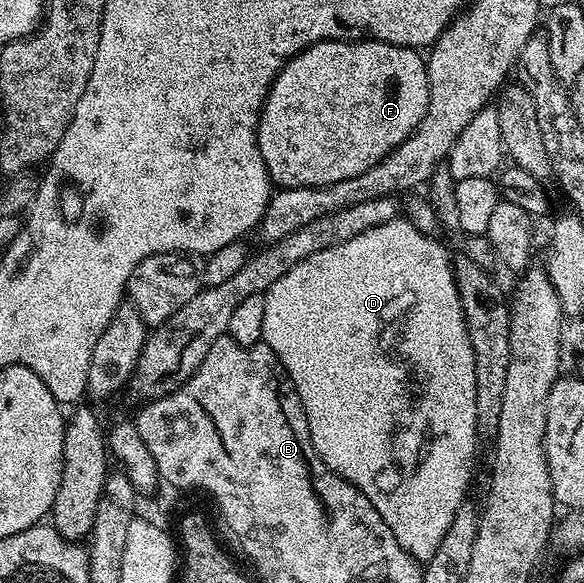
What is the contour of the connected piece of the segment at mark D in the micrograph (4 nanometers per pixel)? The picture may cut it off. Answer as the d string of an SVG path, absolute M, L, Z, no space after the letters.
M398 218L383 222L383 226L375 226L363 234L355 234L355 238L347 238L347 242L311 254L311 258L303 258L303 262L287 270L287 274L283 274L283 278L279 278L279 282L275 282L263 294L265 305L261 339L285 367L285 372L297 391L297 397L305 407L311 442L319 458L332 472L356 486L368 498L371 506L379 510L381 516L391 518L395 538L421 562L428 560L439 542L443 542L443 534L447 534L447 526L451 526L455 510L466 503L469 471L473 468L473 455L476 454L479 443L475 414L475 362L472 359L471 338L467 334L457 279L453 276L453 265L450 257L445 257L444 246L437 240L439 239L432 235L421 233L408 219Z

